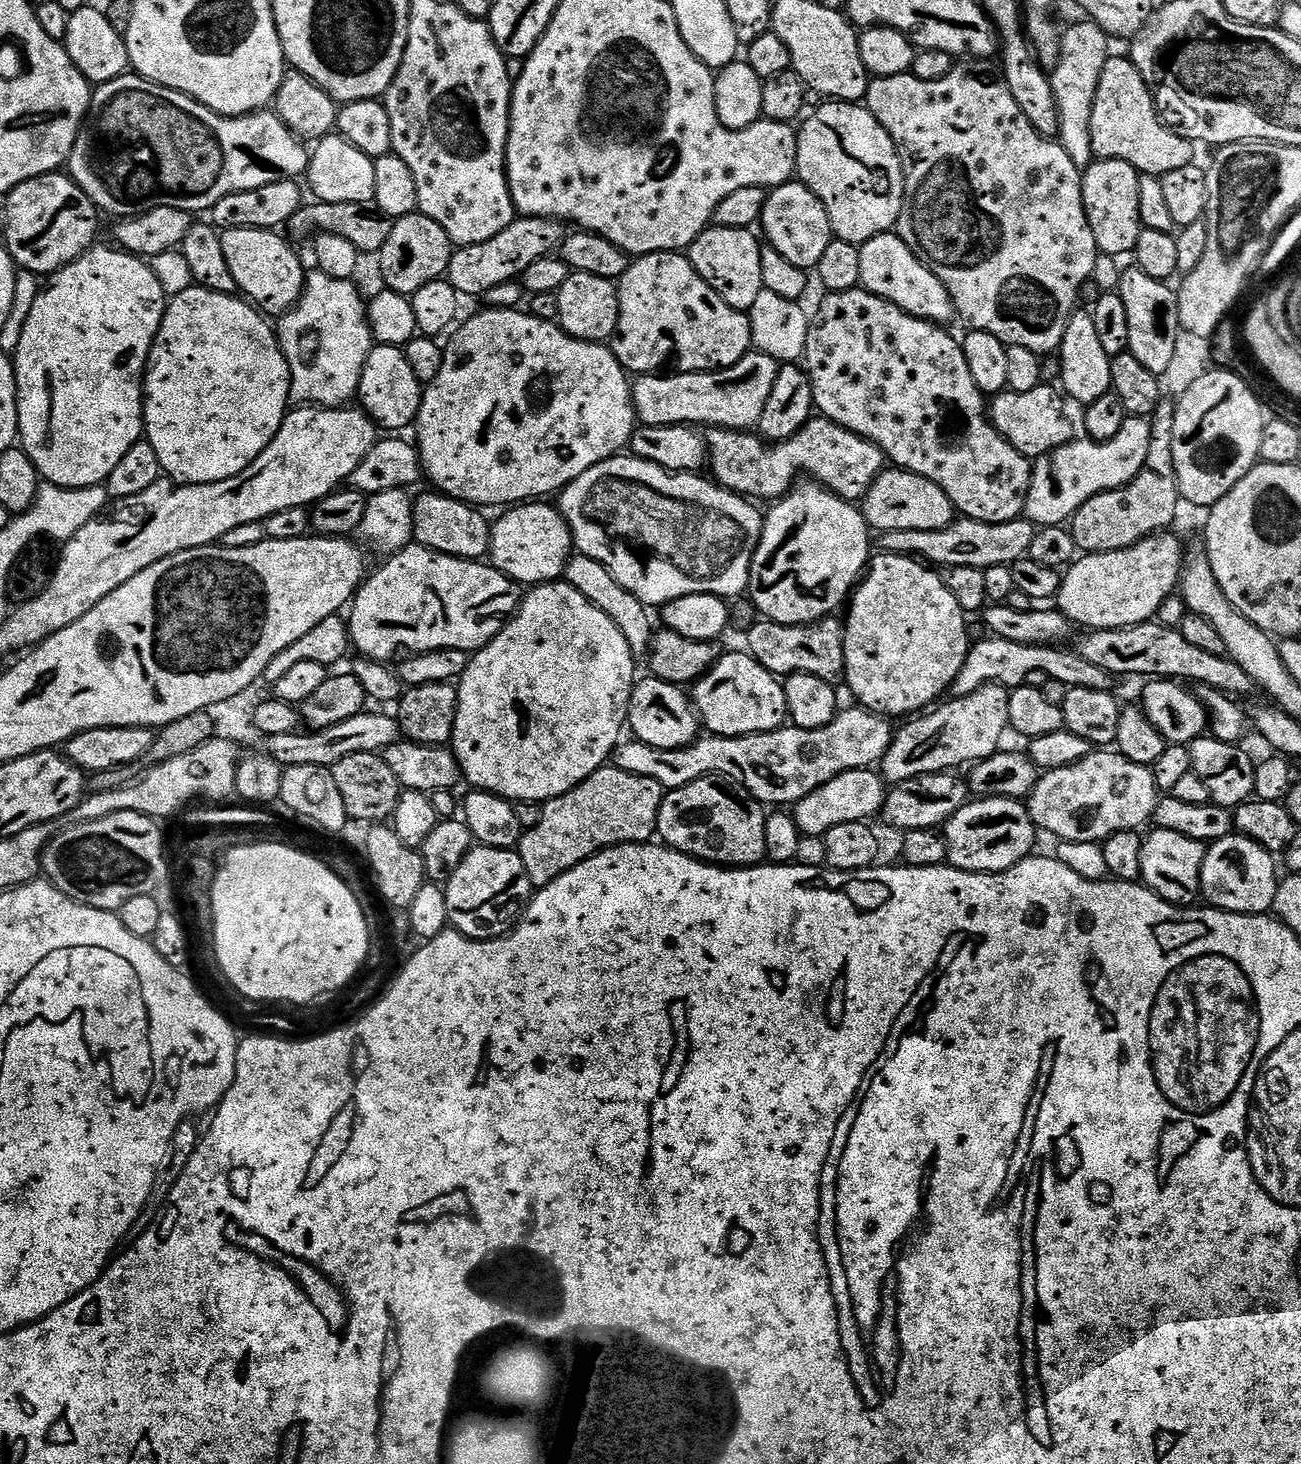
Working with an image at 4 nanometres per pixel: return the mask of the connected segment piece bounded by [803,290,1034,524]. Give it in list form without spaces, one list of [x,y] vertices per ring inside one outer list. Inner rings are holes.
[[[851,290],[847,292],[833,292],[825,295],[816,316],[811,317],[806,338],[806,350],[803,359],[808,360],[806,371],[812,382],[813,402],[817,413],[825,420],[833,420],[840,427],[856,433],[858,436],[871,440],[895,467],[903,468],[905,472],[917,472],[927,480],[933,480],[944,493],[952,499],[953,505],[960,508],[969,520],[982,520],[986,524],[1005,524],[1011,520],[1021,519],[1024,511],[1024,499],[1028,496],[1028,487],[1032,481],[1033,461],[1023,456],[1018,449],[1012,447],[995,428],[992,427],[986,415],[986,400],[983,393],[972,378],[971,369],[964,356],[963,347],[943,327],[926,320],[917,320],[909,316],[901,308],[888,303],[880,296],[873,296],[871,292]]]

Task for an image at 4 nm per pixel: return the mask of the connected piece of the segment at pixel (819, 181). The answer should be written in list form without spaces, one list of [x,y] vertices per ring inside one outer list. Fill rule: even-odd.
[[[824,102],[806,120],[799,125],[796,138],[796,176],[828,212],[833,237],[859,246],[878,234],[893,231],[897,227],[896,219],[904,212],[904,169],[890,134],[873,118],[867,107],[852,102]]]

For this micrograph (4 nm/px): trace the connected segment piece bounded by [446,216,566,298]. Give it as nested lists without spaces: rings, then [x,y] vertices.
[[[520,216],[513,220],[510,226],[506,226],[506,230],[502,230],[502,234],[494,234],[494,238],[490,238],[481,244],[471,244],[468,248],[460,248],[451,253],[450,259],[446,264],[446,278],[457,293],[461,297],[476,296],[476,298],[483,297],[484,293],[494,290],[503,284],[511,284],[517,278],[523,277],[526,269],[534,266],[534,262],[551,257],[552,252],[561,247],[562,241],[566,236],[565,225],[558,219],[548,219],[546,217],[530,217]]]

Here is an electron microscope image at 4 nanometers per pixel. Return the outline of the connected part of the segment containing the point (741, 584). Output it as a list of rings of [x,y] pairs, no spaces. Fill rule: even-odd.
[[[617,454],[586,470],[586,474],[567,484],[558,496],[558,509],[570,527],[579,555],[604,565],[621,587],[648,608],[662,608],[690,594],[733,598],[743,597],[748,590],[752,553],[760,545],[764,529],[762,512],[752,505],[755,503],[737,493],[708,485],[704,480],[683,479],[688,480],[648,460]],[[640,584],[648,593],[639,588]]]

